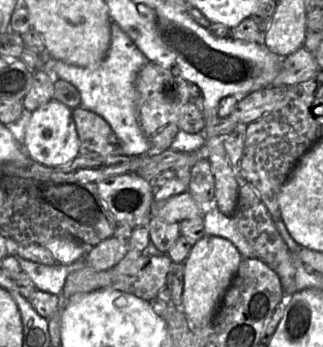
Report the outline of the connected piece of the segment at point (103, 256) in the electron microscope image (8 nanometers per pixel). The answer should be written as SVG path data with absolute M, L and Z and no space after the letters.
M110 237L94 247L87 247L86 266L97 271L109 270L130 250L129 241Z

